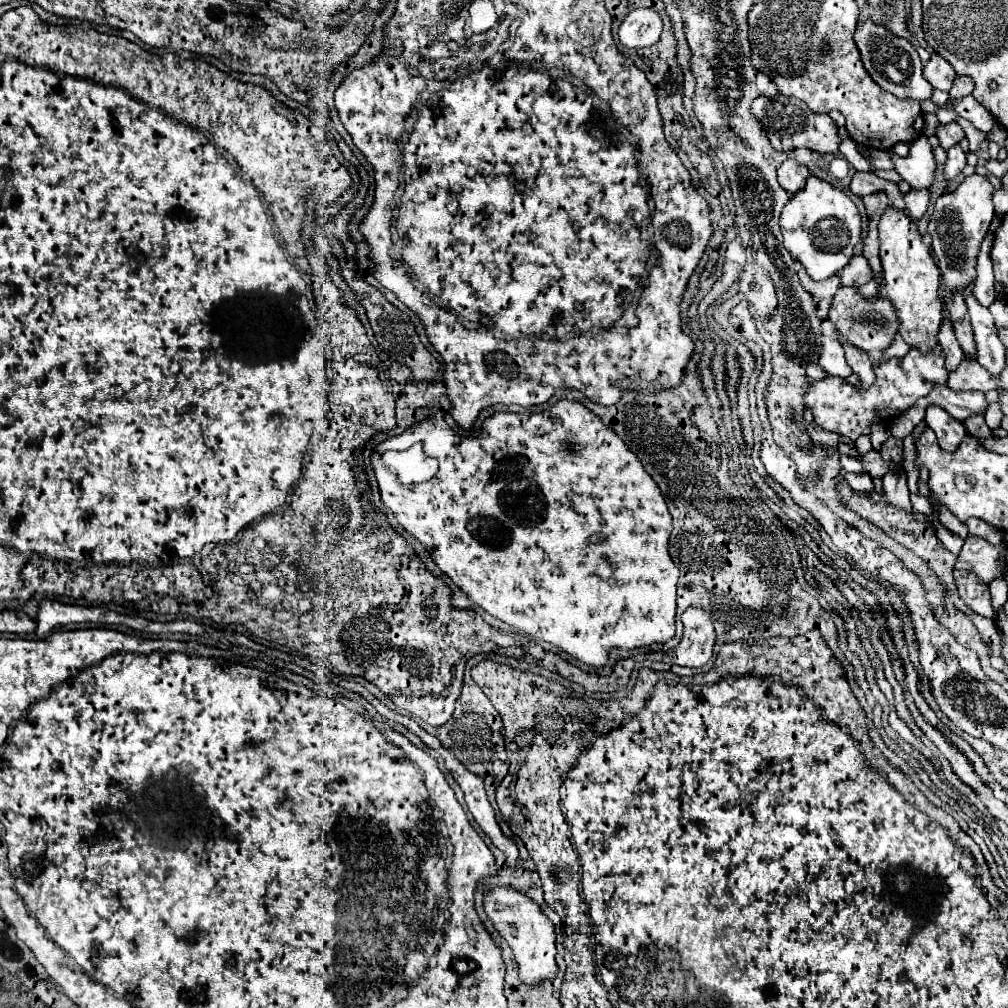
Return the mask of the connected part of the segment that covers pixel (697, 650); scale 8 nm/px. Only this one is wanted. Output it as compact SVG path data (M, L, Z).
M688 607L682 613L684 635L672 651L672 661L684 667L702 667L714 651L716 633L710 615L702 607Z

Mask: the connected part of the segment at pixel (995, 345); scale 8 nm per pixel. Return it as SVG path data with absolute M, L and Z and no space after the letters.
M966 291L964 299L972 317L972 329L976 337L976 349L978 349L976 361L984 365L992 375L1000 375L1000 371L1006 367L1006 359L1004 359L1006 347L996 335L998 329L994 325L992 313L986 307L982 307L970 291Z

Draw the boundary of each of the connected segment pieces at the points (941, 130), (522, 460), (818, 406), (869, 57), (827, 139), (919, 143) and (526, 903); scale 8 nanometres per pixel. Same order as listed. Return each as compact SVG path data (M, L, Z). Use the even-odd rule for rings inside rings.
M948 123L948 125L938 127L936 137L940 139L940 145L944 149L948 149L948 147L952 147L952 145L956 145L956 143L960 143L964 139L964 131L962 131L962 127L958 123Z
M562 399L558 401L550 411L534 413L534 415L518 415L518 413L496 413L494 417L488 417L488 421L482 427L480 437L462 437L458 435L442 415L432 415L420 423L414 423L410 429L406 429L402 435L390 437L388 441L380 443L376 447L376 453L388 451L388 447L410 447L412 441L422 441L426 455L436 457L440 463L440 471L436 473L436 485L416 485L416 487L404 487L398 483L396 475L384 467L380 457L372 457L374 473L380 485L382 501L386 507L392 509L392 513L398 517L398 521L404 525L404 529L422 541L436 565L484 611L490 615L510 623L512 627L532 635L540 637L544 641L550 641L558 649L566 651L574 659L592 665L602 667L608 661L608 651L612 647L624 647L634 649L642 645L652 643L666 643L674 637L674 617L676 617L676 581L678 581L678 567L674 565L670 553L668 553L668 539L672 531L672 517L668 513L668 505L656 485L656 481L644 471L640 459L624 445L624 441L606 427L594 413L590 413L580 403Z
M912 347L904 357L892 357L880 365L874 365L874 373L874 385L864 391L860 391L860 387L856 385L846 383L842 377L826 377L822 381L812 381L804 399L814 415L814 421L826 431L858 439L860 435L870 435L872 425L888 427L892 419L910 409L916 399L926 397L934 385L944 385L948 381L944 353L928 351L928 355L924 355L922 351L916 351L916 347Z
M864 21L862 25L858 25L854 37L856 37L856 45L860 49L862 63L864 63L866 71L868 71L868 75L884 91L888 91L888 93L892 93L892 95L896 95L900 99L918 99L918 101L924 101L924 99L930 99L932 97L934 89L922 77L920 57L918 57L916 49L908 41L892 35L888 29L878 27L878 25L870 23L870 21ZM886 75L890 79L886 79Z
M780 93L776 97L758 97L752 103L752 113L762 123L764 133L768 135L774 149L792 151L798 147L806 147L818 153L838 153L838 145L842 139L838 137L836 123L826 113L808 111L808 105L800 103L800 99L792 99Z
M920 136L910 145L908 157L898 157L892 153L894 169L902 175L904 181L912 185L912 189L930 189L934 183L934 161L933 148L927 139Z
M496 887L484 893L484 911L494 921L498 933L510 943L520 967L520 981L524 985L538 985L540 981L552 979L556 975L558 967L554 961L554 923L542 913L540 905L534 899L516 891L514 887Z

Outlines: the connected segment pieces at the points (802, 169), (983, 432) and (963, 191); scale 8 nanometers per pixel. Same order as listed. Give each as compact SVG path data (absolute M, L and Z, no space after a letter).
M792 159L784 161L784 163L778 167L778 183L780 183L788 193L802 191L808 177L810 177L808 167L806 167L806 165L800 165L800 163L792 161Z
M968 417L962 423L964 423L968 435L972 435L972 437L978 437L978 439L990 439L990 437L994 437L994 431L986 425L984 419L972 419L972 417Z
M970 175L966 177L956 191L944 193L938 197L934 205L934 215L928 223L928 233L932 235L932 255L938 261L938 267L942 271L940 281L940 301L946 307L948 295L952 291L964 291L966 287L974 285L976 279L976 257L980 251L980 245L988 233L988 225L994 217L994 205L992 205L992 185L986 181L984 175Z

